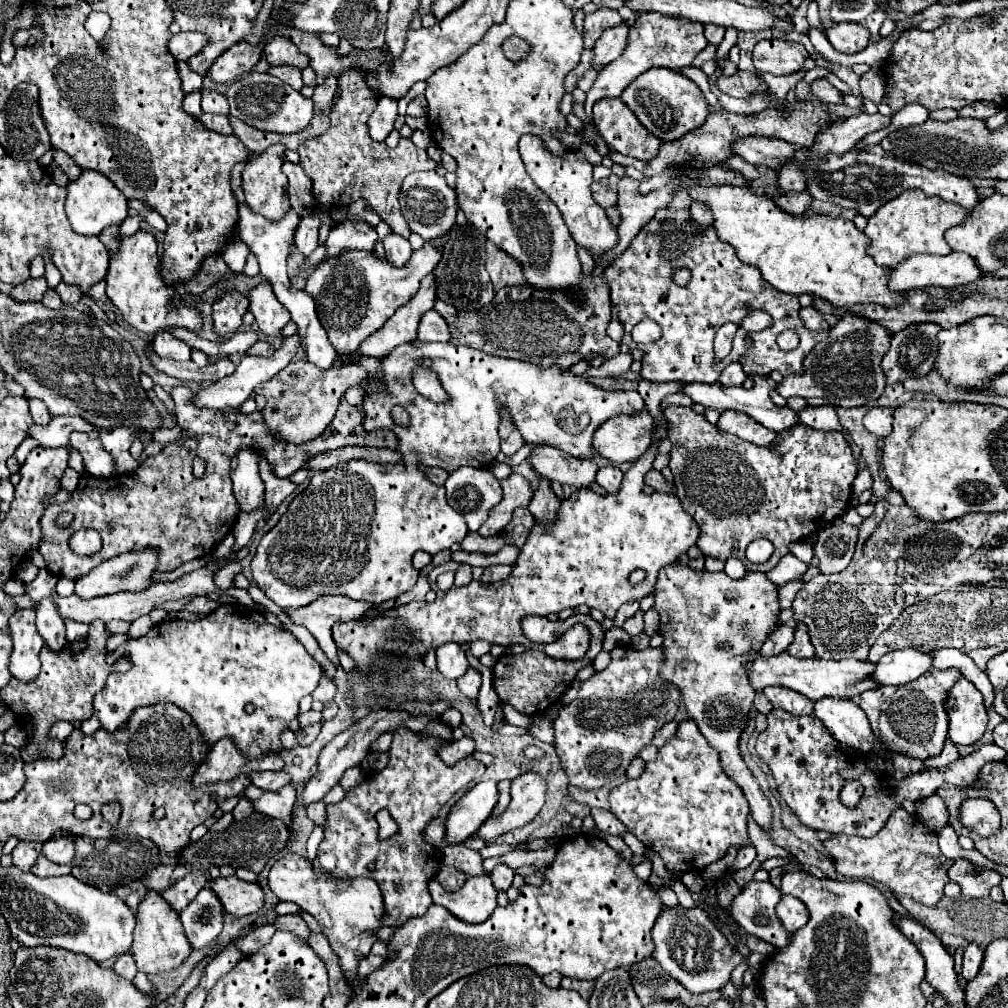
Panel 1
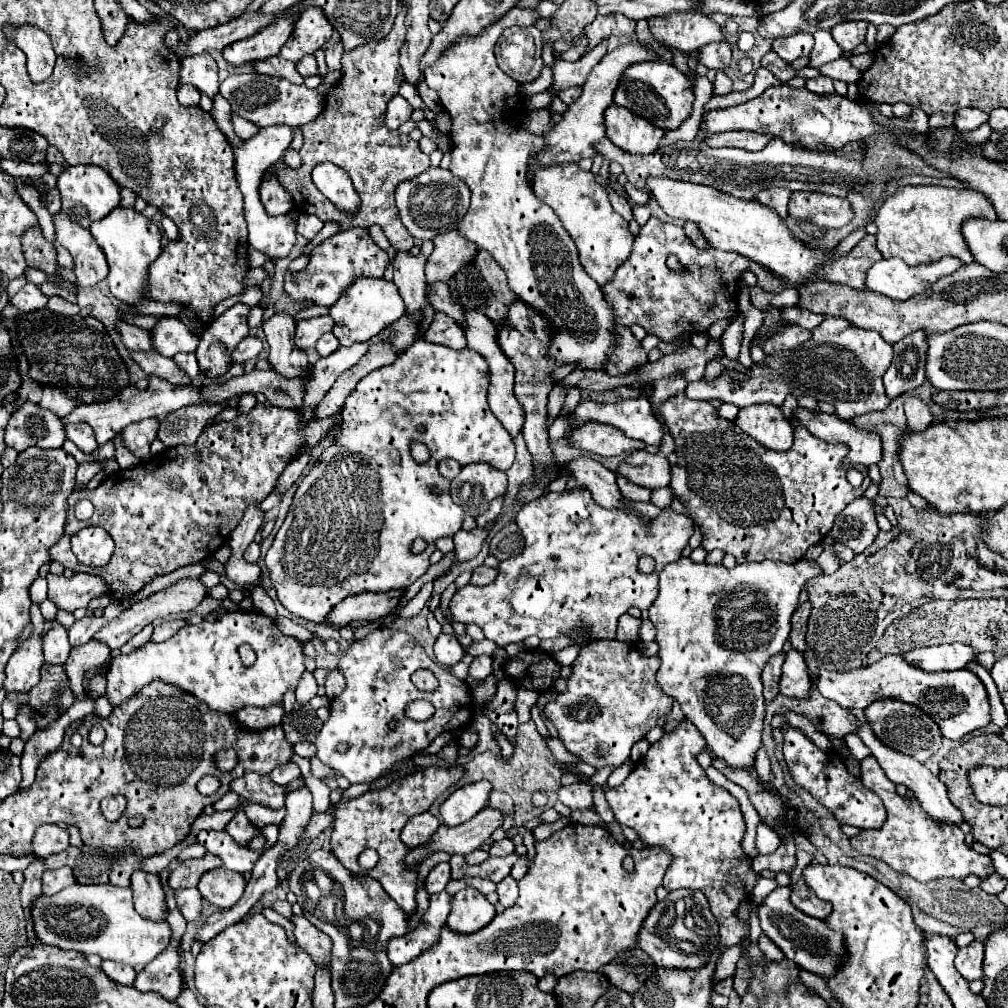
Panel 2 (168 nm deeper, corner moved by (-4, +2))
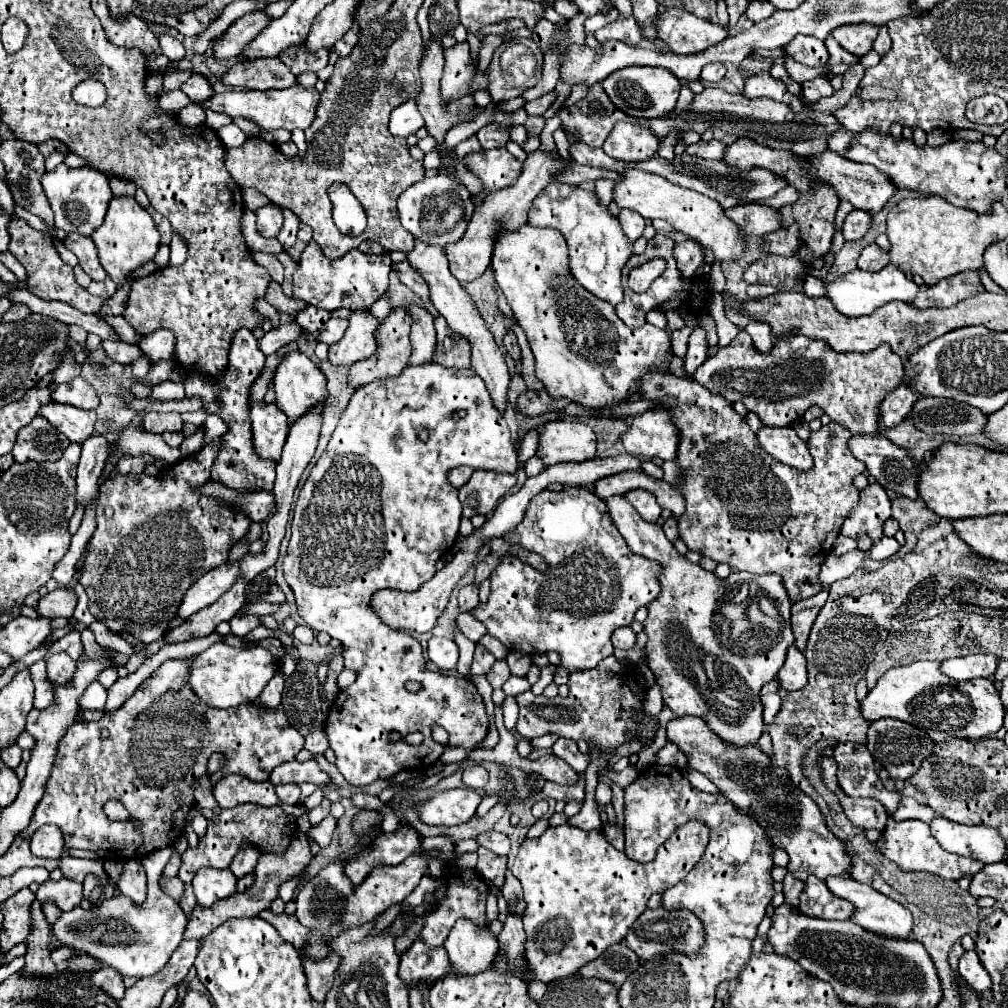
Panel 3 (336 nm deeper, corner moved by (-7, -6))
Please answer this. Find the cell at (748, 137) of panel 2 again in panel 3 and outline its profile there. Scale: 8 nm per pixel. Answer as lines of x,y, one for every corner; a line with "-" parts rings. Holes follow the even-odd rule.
712,139
712,141
698,141
698,143
692,143
688,145
686,149
690,155
696,155
696,157
702,157
702,159
724,159
726,151
728,151
728,145
720,139

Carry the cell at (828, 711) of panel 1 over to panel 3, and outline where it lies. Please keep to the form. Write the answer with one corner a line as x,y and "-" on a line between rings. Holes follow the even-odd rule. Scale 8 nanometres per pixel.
934,813
934,819
930,821
930,831
934,839
950,853
968,855
972,859
978,859
982,863
996,863
1004,859
1006,843
1002,837
982,825
962,825
954,823
940,813

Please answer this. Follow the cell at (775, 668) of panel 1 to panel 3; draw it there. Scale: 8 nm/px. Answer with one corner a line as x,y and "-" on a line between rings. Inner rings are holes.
910,663
888,669
860,703
866,721
894,717
924,729
936,743
948,739
984,739
998,733
1004,725
1004,705
990,679
954,681
938,671
938,663

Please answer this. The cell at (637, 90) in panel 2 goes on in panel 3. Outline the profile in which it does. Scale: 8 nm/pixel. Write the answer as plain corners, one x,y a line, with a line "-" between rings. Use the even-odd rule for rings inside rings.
624,67
622,71
614,71
614,75
608,75
606,81
602,81
602,87
622,113
638,119
666,117
674,111
680,93
678,77
662,67

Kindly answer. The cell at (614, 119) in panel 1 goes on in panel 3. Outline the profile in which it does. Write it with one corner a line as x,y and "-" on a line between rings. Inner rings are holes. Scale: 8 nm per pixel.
618,121
602,149
606,151
606,155
614,159
646,161
656,155
658,145
660,139
646,125
642,127
640,123

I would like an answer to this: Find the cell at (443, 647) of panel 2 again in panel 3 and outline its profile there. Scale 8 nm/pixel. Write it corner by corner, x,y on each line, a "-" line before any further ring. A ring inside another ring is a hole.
432,637
428,641
428,659
436,663
440,669
456,669
458,647
452,639

